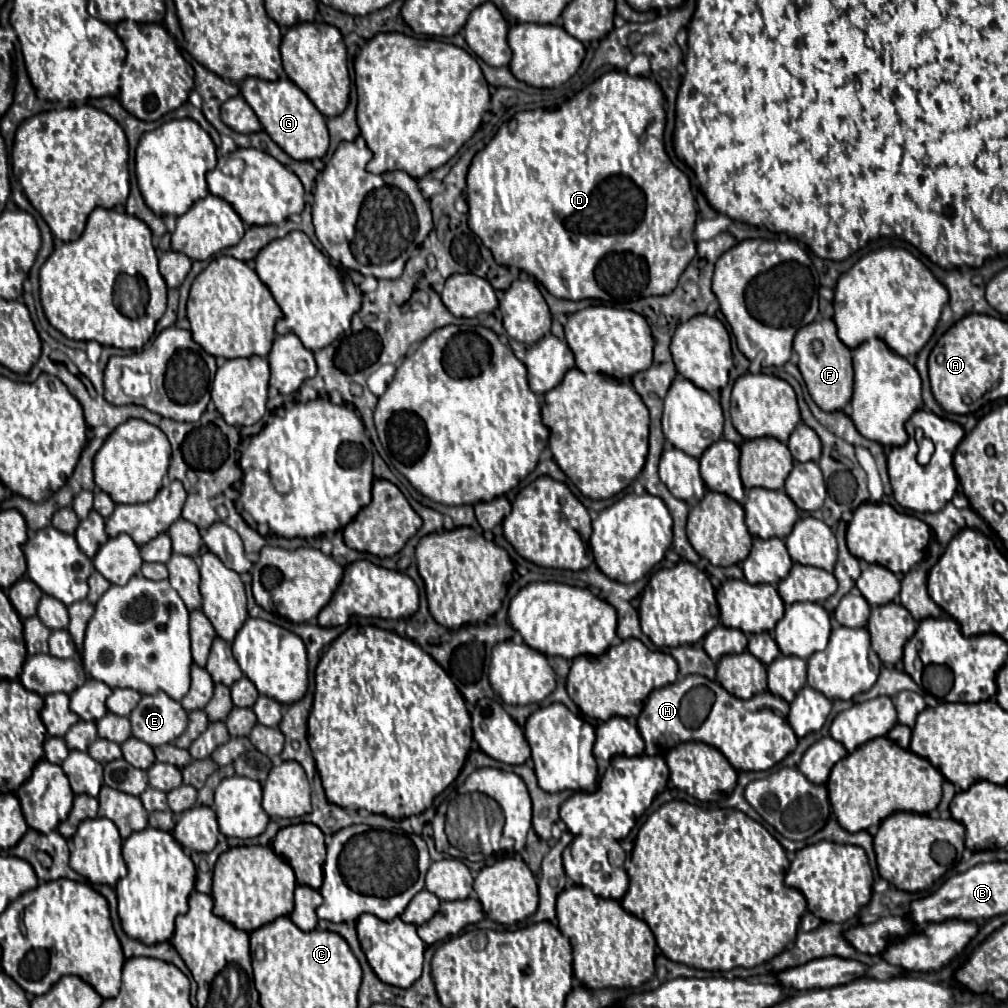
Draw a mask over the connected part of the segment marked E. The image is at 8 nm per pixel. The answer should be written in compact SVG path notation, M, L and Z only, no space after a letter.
M165 692L143 696L129 720L133 736L153 748L173 742L187 728L187 712Z

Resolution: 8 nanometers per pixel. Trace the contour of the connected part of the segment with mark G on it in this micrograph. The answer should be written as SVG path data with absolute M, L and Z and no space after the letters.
M247 78L241 84L241 94L243 94L245 102L253 108L263 130L293 160L315 160L315 158L323 158L327 154L329 132L327 132L325 118L315 108L315 104L289 78L281 78L277 82Z

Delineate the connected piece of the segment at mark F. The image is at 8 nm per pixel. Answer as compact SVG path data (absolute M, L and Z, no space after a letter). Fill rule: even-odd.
M819 318L813 324L803 326L793 340L793 350L797 352L797 366L803 374L803 380L807 384L807 390L815 404L823 412L839 412L843 410L853 394L853 366L851 366L851 350L839 340L837 336L837 326L829 318ZM821 340L823 342L823 352L813 356L811 354L811 342Z

